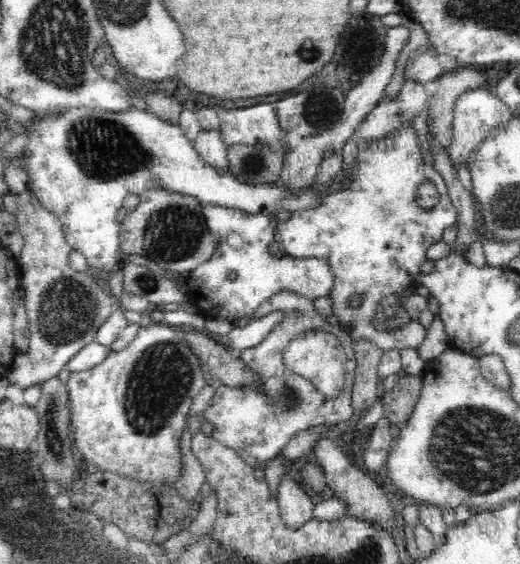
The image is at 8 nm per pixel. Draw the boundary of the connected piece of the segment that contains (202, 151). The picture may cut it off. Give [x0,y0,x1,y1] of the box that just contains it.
[193,131,228,171]

